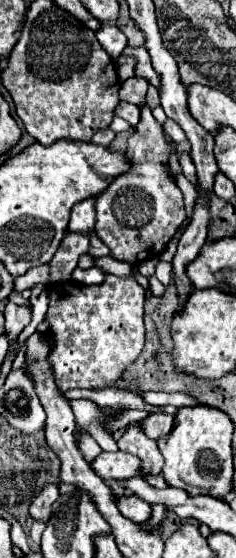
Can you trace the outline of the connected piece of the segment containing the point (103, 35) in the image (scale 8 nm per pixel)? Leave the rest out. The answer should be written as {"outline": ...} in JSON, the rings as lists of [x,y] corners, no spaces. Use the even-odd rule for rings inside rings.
{"outline":[[[104,24],[96,32],[96,38],[102,44],[102,48],[108,52],[108,56],[112,56],[114,60],[120,56],[120,52],[126,46],[126,36],[116,26],[110,26],[110,24]]]}

